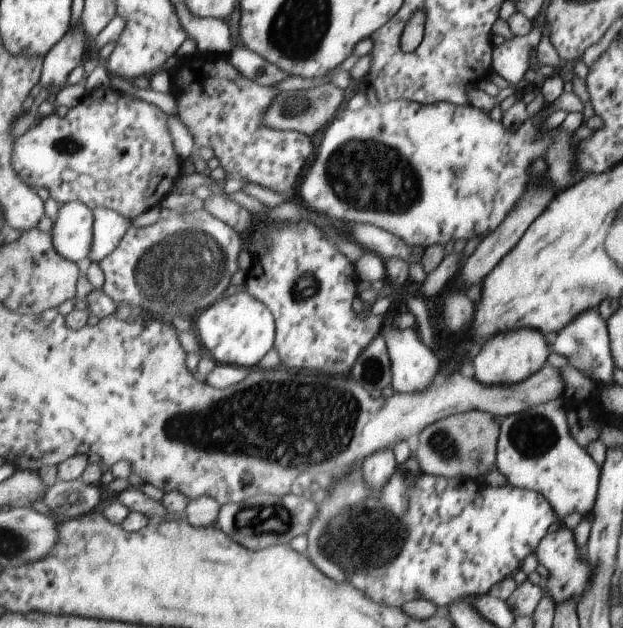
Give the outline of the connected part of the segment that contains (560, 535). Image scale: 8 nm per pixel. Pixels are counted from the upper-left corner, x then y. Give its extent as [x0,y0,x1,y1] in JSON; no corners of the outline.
[535,527,590,608]

